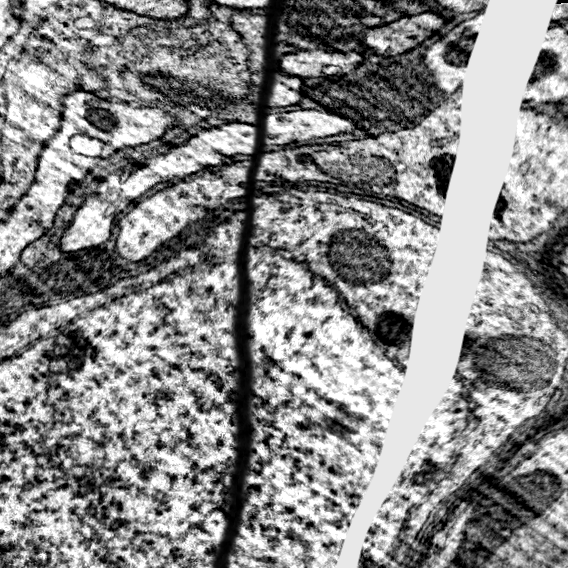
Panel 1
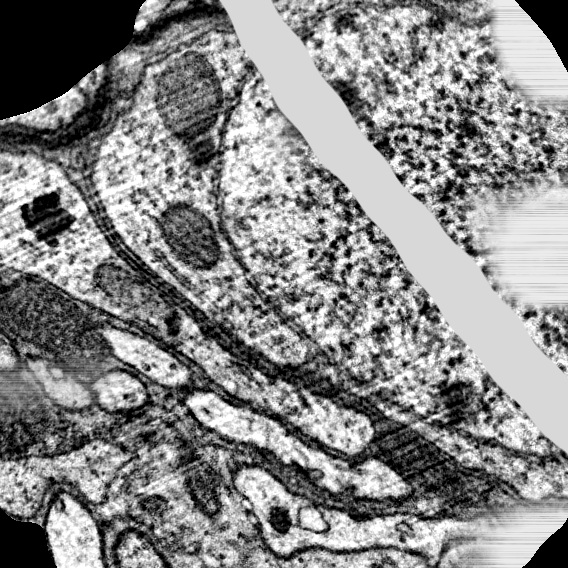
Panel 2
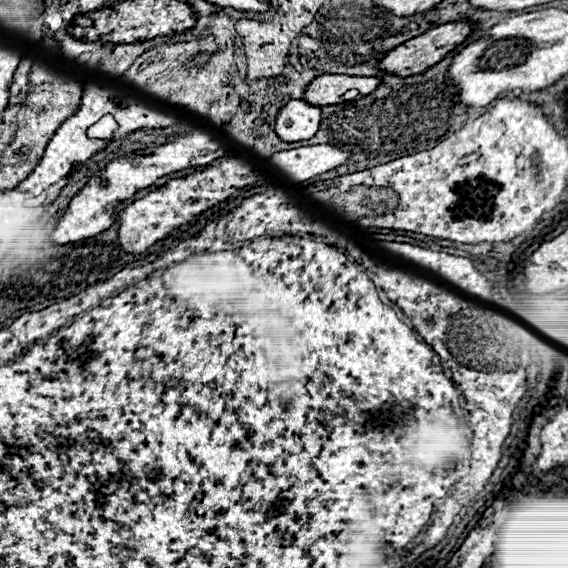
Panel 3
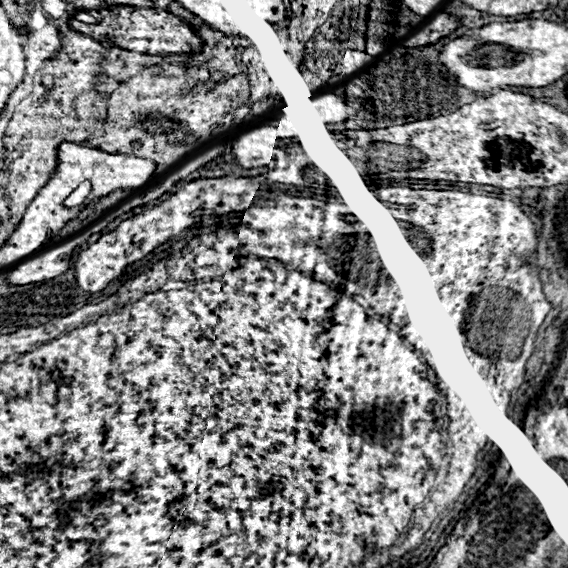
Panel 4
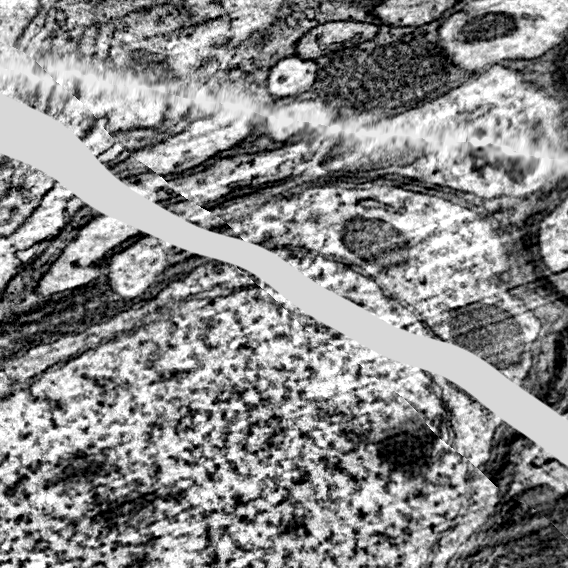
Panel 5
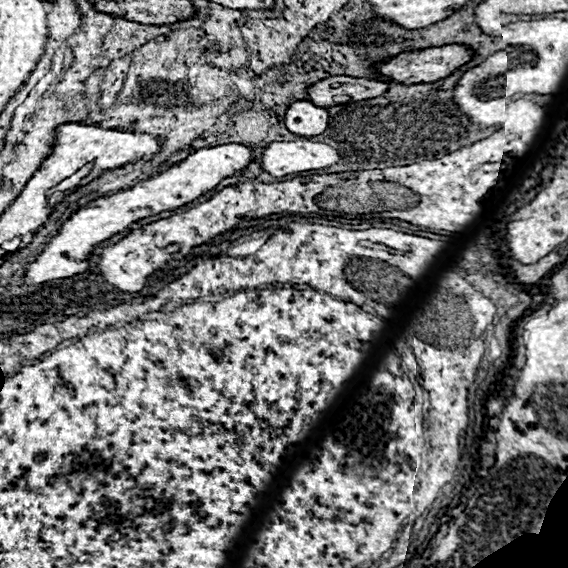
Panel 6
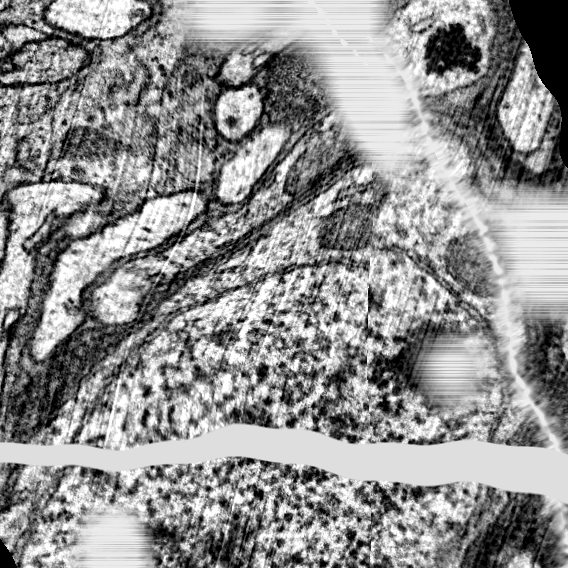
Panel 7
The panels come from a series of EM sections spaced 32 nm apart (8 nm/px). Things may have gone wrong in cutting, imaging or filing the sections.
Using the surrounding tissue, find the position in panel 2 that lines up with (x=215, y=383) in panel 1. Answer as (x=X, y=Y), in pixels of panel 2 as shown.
(x=386, y=278)

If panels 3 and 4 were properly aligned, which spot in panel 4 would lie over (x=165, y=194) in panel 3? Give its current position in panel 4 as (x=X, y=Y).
(x=119, y=237)

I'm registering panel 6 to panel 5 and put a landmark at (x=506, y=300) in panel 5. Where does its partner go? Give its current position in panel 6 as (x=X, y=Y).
(x=462, y=283)

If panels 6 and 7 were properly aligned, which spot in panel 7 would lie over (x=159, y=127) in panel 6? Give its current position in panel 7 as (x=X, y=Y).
(x=103, y=176)

